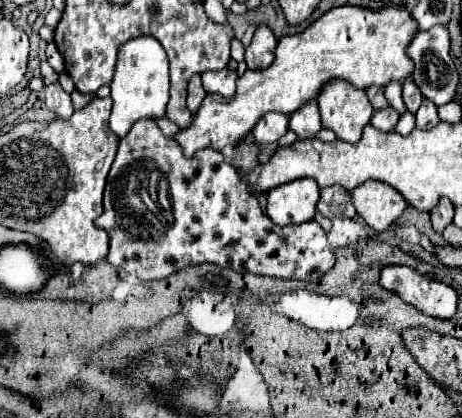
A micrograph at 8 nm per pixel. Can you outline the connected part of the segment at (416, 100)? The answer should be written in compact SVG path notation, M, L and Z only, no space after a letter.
M405 80L403 82L403 100L405 100L405 106L411 114L415 114L423 102L423 94L421 90L413 84L413 80Z

